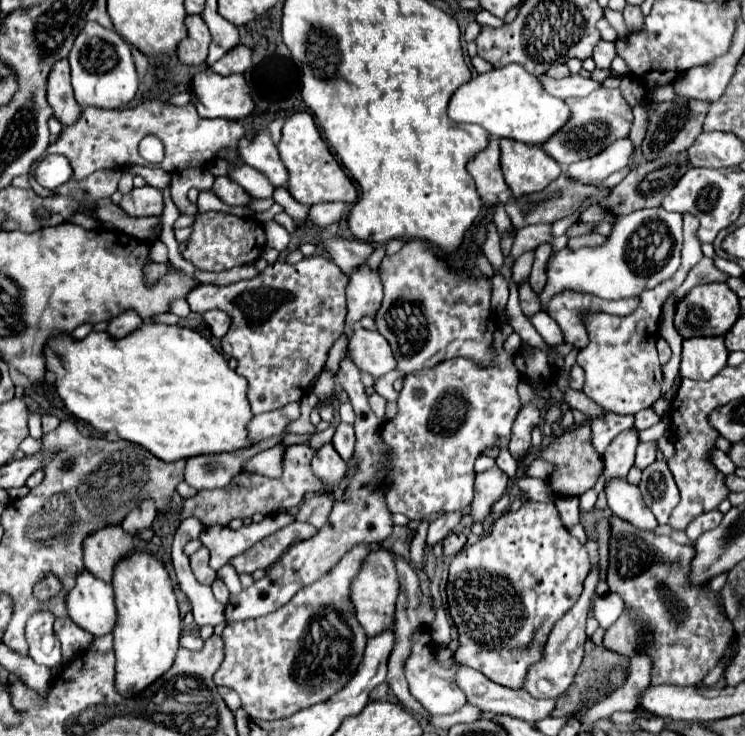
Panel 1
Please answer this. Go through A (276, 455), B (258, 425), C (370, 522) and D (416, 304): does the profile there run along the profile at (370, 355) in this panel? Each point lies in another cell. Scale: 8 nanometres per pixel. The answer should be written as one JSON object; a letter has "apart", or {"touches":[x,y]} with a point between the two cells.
{"A":"apart","B":"apart","C":{"touches":[354,362]},"D":{"touches":[390,346]}}

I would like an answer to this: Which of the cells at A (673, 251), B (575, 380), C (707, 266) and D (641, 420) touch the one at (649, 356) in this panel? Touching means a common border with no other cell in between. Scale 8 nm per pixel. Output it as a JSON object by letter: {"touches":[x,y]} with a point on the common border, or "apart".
{"A":{"touches":[658,284]},"B":{"touches":[583,374]},"C":{"touches":[686,276]},"D":{"touches":[642,409]}}

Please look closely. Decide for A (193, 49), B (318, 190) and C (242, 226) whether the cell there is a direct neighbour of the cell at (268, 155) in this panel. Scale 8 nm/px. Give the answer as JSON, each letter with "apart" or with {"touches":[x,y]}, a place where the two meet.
{"A":"apart","B":{"touches":[284,166]},"C":"apart"}

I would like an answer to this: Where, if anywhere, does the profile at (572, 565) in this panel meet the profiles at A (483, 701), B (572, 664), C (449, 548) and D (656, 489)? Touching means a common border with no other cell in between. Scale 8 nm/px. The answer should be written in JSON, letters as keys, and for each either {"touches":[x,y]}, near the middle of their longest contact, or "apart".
{"A":{"touches":[488,677]},"B":{"touches":[554,624]},"C":{"touches":[458,552]},"D":"apart"}

